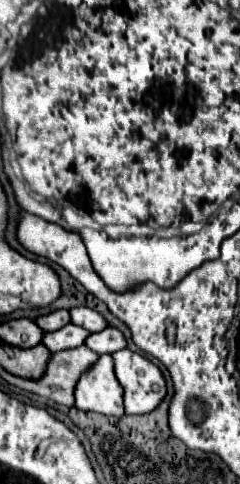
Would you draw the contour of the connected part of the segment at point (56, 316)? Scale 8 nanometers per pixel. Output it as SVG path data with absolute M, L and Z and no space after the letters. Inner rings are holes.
M58 309L58 311L50 313L50 315L38 317L36 323L38 323L38 327L42 327L46 333L50 333L50 331L58 331L58 329L62 329L64 325L70 323L70 311L66 311L66 309Z

